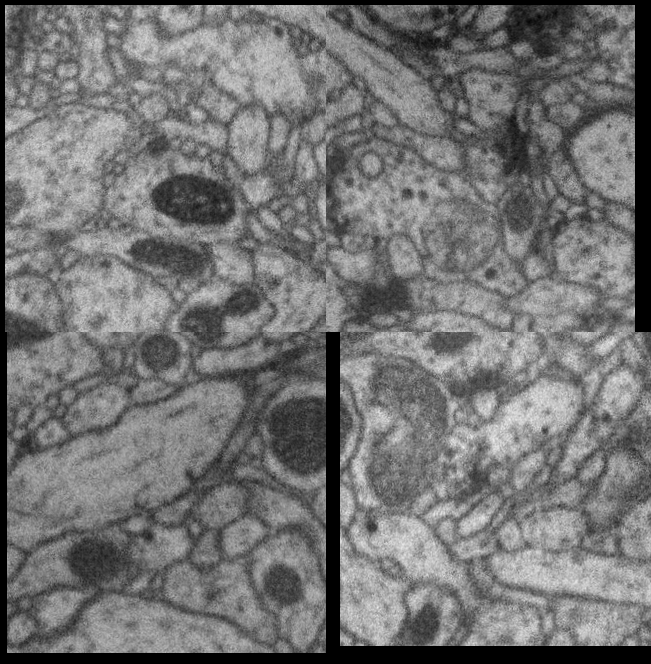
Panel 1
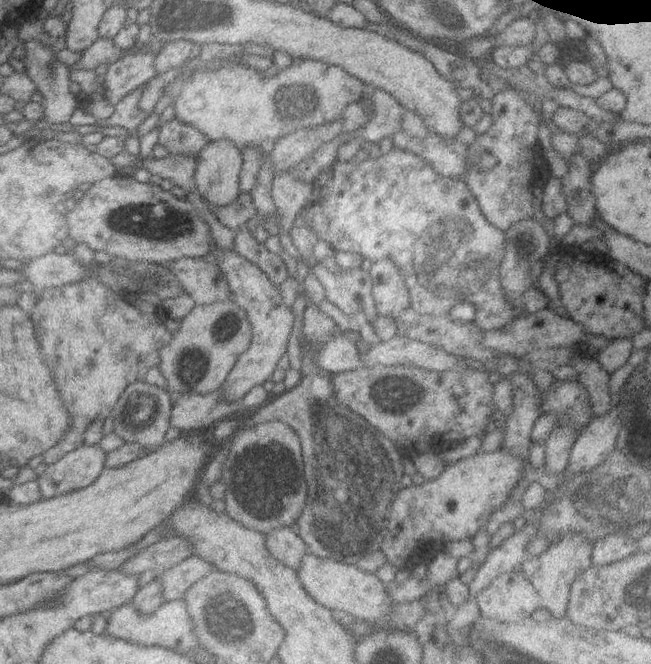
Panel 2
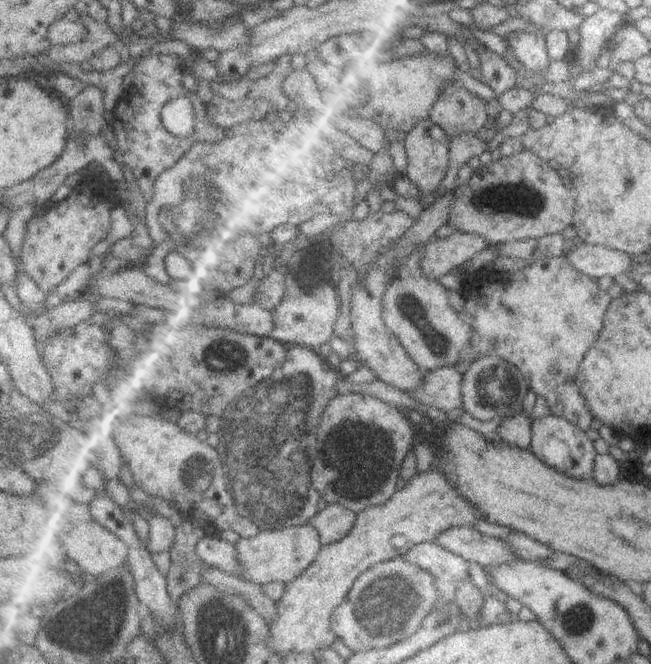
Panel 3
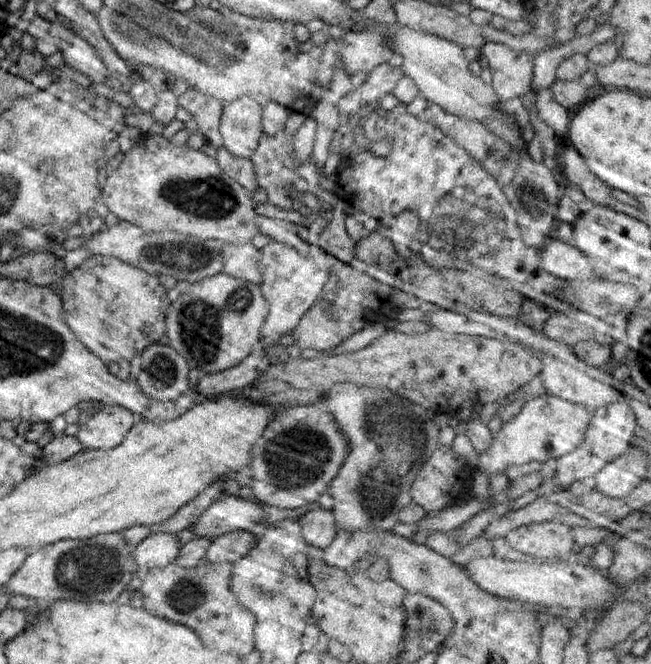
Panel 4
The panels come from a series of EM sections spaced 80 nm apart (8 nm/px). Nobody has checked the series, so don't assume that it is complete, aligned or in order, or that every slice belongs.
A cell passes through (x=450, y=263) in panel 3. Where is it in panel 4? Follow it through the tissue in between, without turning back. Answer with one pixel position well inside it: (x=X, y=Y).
(x=242, y=262)

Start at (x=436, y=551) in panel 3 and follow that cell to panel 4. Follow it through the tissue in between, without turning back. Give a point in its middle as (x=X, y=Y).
(x=233, y=547)

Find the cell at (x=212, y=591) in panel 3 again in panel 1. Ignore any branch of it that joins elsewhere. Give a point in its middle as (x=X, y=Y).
(x=434, y=615)

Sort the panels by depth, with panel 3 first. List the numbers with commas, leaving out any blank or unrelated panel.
3, 2, 1, 4

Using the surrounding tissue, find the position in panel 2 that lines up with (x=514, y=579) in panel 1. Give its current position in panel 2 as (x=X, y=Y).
(x=466, y=644)

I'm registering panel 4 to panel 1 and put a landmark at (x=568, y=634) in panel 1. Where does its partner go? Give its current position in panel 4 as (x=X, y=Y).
(x=560, y=639)

